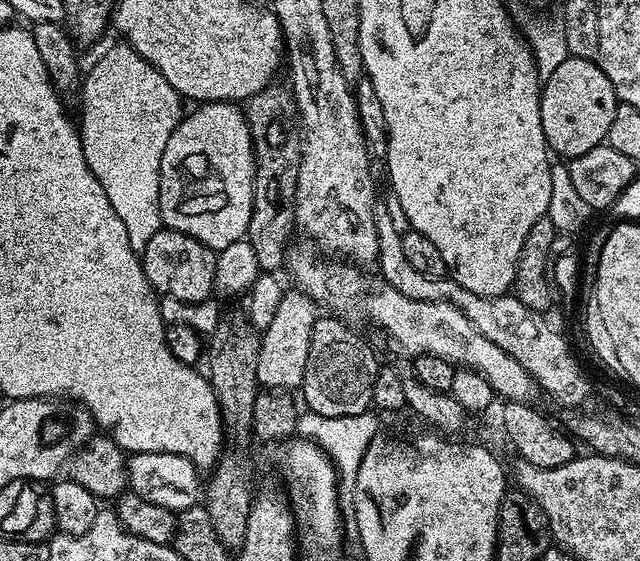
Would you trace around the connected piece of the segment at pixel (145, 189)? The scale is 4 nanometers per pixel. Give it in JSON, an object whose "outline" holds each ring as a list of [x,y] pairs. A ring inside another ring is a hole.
{"outline":[[[120,44],[120,46],[111,46],[95,63],[91,66],[91,71],[84,73],[81,78],[81,95],[83,94],[83,126],[78,127],[79,139],[83,141],[83,151],[85,152],[85,160],[89,164],[89,168],[93,172],[93,176],[97,176],[97,180],[101,184],[101,188],[105,188],[105,196],[109,198],[109,204],[113,206],[113,212],[117,212],[118,219],[121,224],[125,224],[125,233],[129,235],[129,244],[137,252],[142,252],[145,244],[149,244],[149,239],[157,236],[157,232],[164,229],[161,220],[161,204],[159,197],[161,196],[161,155],[165,153],[165,144],[169,144],[169,136],[173,136],[173,128],[183,117],[185,113],[184,99],[173,88],[173,84],[169,84],[169,80],[165,80],[165,76],[161,76],[161,72],[157,72],[157,68],[153,68],[147,59],[141,57],[133,47]]]}

